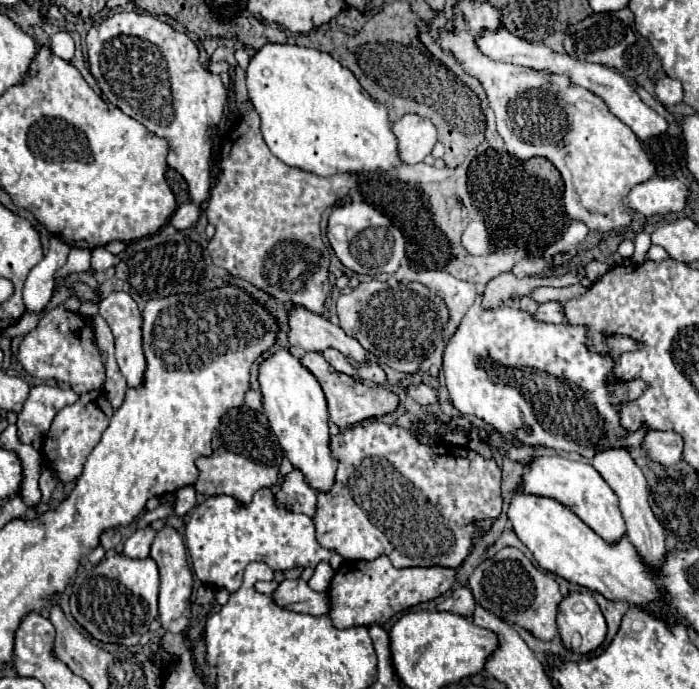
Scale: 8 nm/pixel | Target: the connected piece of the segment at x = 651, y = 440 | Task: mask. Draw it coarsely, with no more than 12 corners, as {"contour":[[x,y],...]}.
{"contour":[[648,431],[644,453],[658,465],[682,459],[682,437]]}

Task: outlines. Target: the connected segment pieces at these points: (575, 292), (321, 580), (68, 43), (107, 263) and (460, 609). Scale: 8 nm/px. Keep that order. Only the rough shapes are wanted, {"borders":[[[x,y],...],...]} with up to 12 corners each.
{"borders":[[[588,279],[554,289],[538,287],[532,291],[536,303],[566,301],[582,295],[592,283]],[[328,563],[314,569],[312,589],[326,591],[334,571]],[[58,33],[52,53],[70,61],[74,41],[68,33]],[[104,247],[92,251],[92,271],[106,271],[118,257]],[[458,587],[438,603],[438,611],[462,617],[472,615],[474,597]]]}

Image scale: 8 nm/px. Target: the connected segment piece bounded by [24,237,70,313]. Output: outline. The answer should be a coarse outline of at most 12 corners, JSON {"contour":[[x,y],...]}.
{"contour":[[58,237],[24,283],[26,313],[40,313],[54,293],[54,271],[70,247]]}

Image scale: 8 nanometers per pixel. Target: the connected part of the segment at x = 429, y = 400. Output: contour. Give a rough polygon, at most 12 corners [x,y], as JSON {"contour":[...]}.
{"contour":[[412,383],[406,389],[416,403],[436,403],[434,389],[424,383]]}

